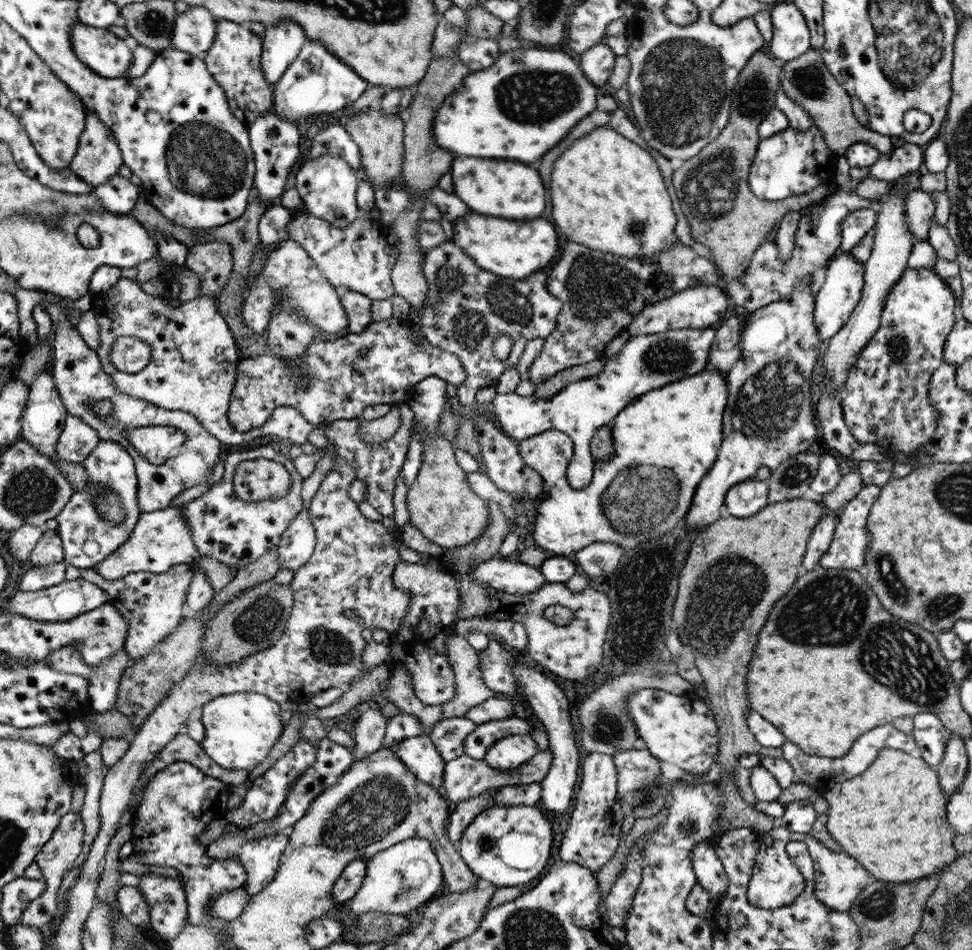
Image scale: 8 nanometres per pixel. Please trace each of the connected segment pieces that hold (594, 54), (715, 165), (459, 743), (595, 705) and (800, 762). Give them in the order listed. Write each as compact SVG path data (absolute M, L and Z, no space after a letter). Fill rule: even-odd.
M602 40L580 55L580 66L596 86L607 86L614 72L617 56L605 40Z
M765 49L754 52L740 71L733 90L728 124L694 158L684 161L673 172L673 184L680 200L676 202L679 214L689 222L694 241L712 251L716 268L730 281L740 279L748 271L754 252L767 241L766 235L778 226L788 211L801 212L804 207L824 198L836 185L836 182L820 184L808 193L779 201L760 200L748 188L747 174L761 141L757 128L765 115L775 108L781 72L782 66Z
M464 716L450 718L440 721L432 730L429 738L435 744L440 755L443 756L443 759L450 762L454 758L466 755L464 753L464 742L476 728L478 728L478 725L474 725Z
M678 673L665 675L630 674L609 679L604 685L599 684L593 693L587 697L577 710L571 712L571 721L575 725L576 744L582 746L581 750L590 753L606 754L613 756L620 750L636 750L634 742L640 739L634 721L630 719L627 707L627 696L641 688L656 688L677 695L693 692L694 688L685 678Z
M889 723L884 726L878 726L878 728L874 728L874 730L866 732L866 734L862 734L862 736L854 742L852 750L845 756L842 756L842 758L825 758L804 754L796 744L788 741L781 747L783 752L782 759L791 764L795 774L795 782L810 785L813 789L818 783L829 785L842 783L850 778L854 778L854 776L858 776L858 774L862 774L872 762L876 761L878 752L880 752L882 748L914 753L916 752L917 745L915 744L912 733L906 734L900 732L900 730L896 730L896 728Z

